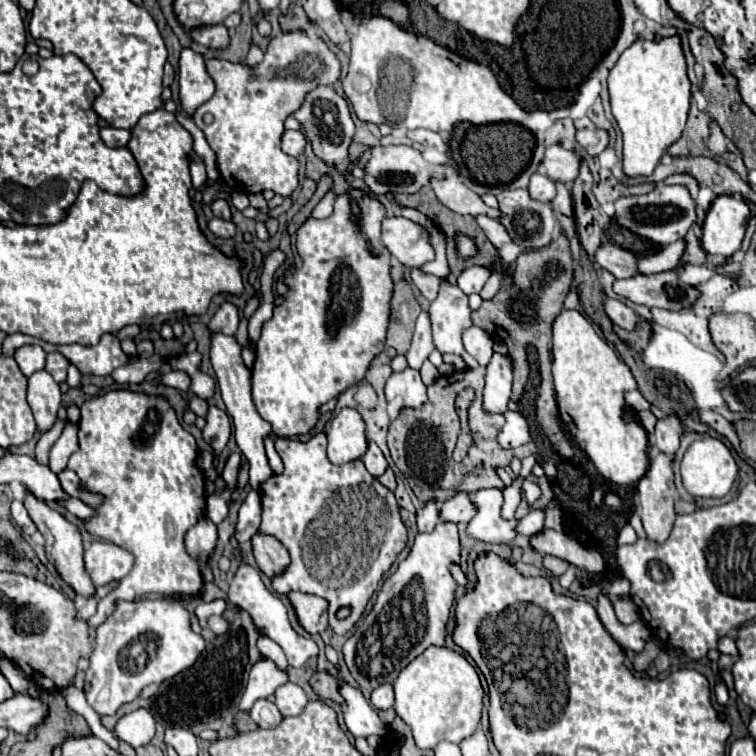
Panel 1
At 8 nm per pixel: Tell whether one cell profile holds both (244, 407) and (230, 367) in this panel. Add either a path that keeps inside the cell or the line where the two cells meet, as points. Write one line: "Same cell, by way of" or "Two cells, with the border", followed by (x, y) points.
Same cell, by way of (236, 387)

